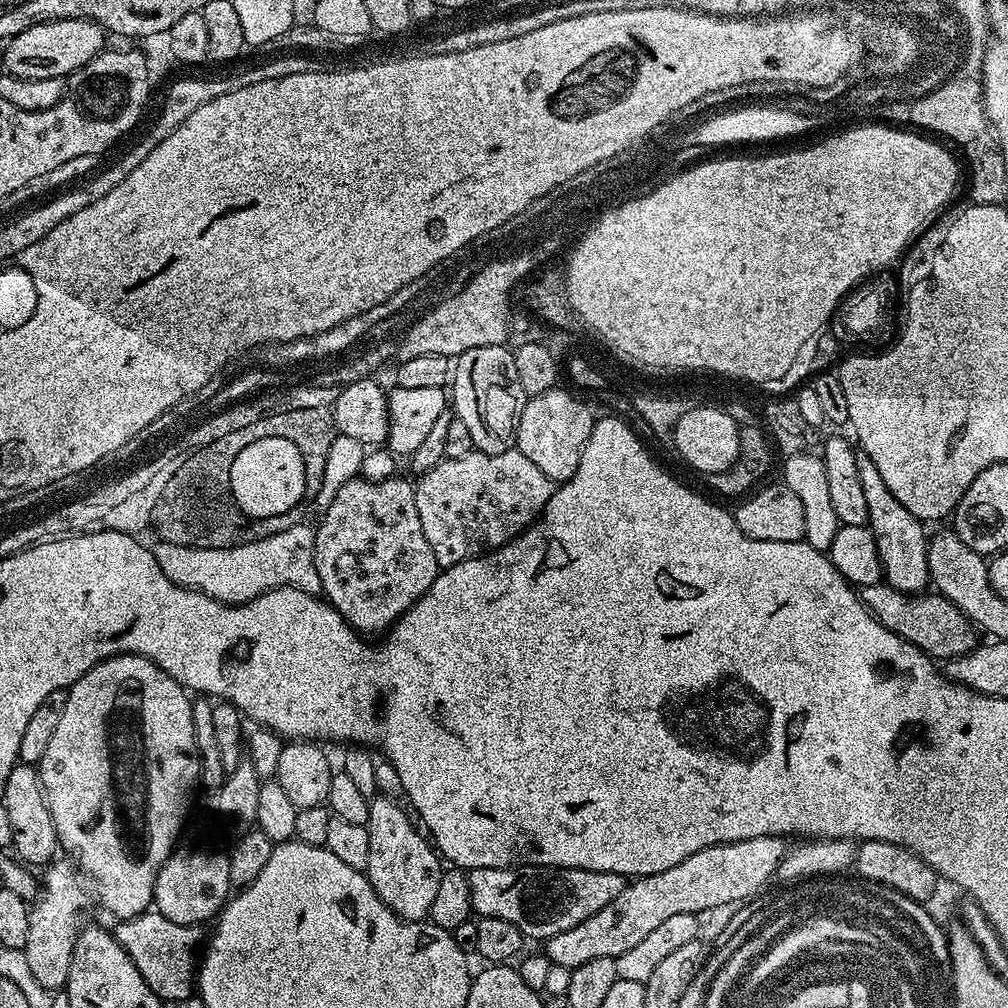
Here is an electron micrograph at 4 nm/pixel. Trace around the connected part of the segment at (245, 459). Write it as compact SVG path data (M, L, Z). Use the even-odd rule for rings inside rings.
M262 438L261 441L251 443L238 458L234 460L233 483L240 503L250 512L257 515L269 513L285 514L294 505L305 499L306 477L303 474L302 454L294 443L284 438Z

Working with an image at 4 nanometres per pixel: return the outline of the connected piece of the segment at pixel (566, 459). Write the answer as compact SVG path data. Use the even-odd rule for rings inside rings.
M557 386L525 399L514 445L553 482L574 478L578 470L578 462L582 462L582 450L590 438L594 423L591 410L578 397L563 392L562 388Z

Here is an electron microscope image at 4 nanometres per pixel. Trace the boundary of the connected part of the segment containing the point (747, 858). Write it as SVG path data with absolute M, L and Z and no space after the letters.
M778 836L715 844L698 850L698 854L690 854L690 858L678 862L678 866L670 866L670 870L627 883L622 894L618 894L610 906L602 906L602 910L586 918L586 922L578 922L578 926L551 936L543 945L543 955L557 969L571 970L594 958L614 958L618 954L626 954L626 950L642 942L646 934L652 933L673 914L705 914L711 908L724 908L727 904L736 906L753 899L759 893L756 891L768 879L771 881L775 877L785 851L785 841Z

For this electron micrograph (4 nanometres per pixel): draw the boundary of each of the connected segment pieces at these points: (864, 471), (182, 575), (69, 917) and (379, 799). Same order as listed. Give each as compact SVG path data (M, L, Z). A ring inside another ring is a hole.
M857 455L858 479L862 481L862 491L866 497L868 523L866 527L872 531L874 546L878 550L880 570L883 579L897 592L920 594L929 587L928 579L928 541L924 536L925 525L894 494L890 494L890 486L882 482L882 474L878 474L878 466L870 462L866 455Z
M307 523L291 526L272 537L272 556L156 556L162 574L183 588L204 592L223 604L244 604L272 588L297 588L320 592L318 570L314 570L315 531Z
M53 862L47 865L45 872L48 873L42 876L42 887L30 908L30 930L26 934L26 946L22 950L26 954L30 971L34 974L34 982L38 982L50 993L67 985L70 958L74 954L76 938L82 927L80 911L88 904L88 896L80 885L81 877L77 869L71 863L68 864Z
M380 794L368 805L366 827L370 834L370 862L366 875L378 898L382 898L382 902L394 915L402 920L424 922L428 920L430 902L434 902L434 893L438 891L438 882L446 868L439 851L414 823L409 809L401 804Z

